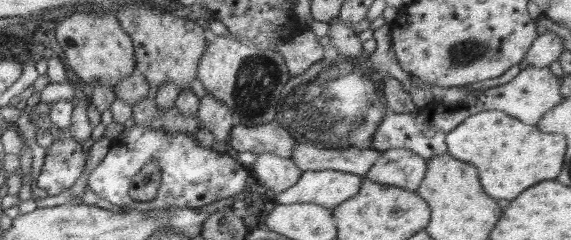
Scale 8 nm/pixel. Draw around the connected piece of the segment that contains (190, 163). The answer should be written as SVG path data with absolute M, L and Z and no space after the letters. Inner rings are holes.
M135 124L112 140L104 159L90 172L87 186L99 200L108 201L112 207L117 206L125 210L162 211L174 207L198 209L242 192L249 173L250 169L232 155L211 150L209 145L205 146L188 135L168 135L164 131L154 131ZM151 159L155 159L161 169L157 195L150 202L137 202L130 197L129 187L132 178L150 163Z

